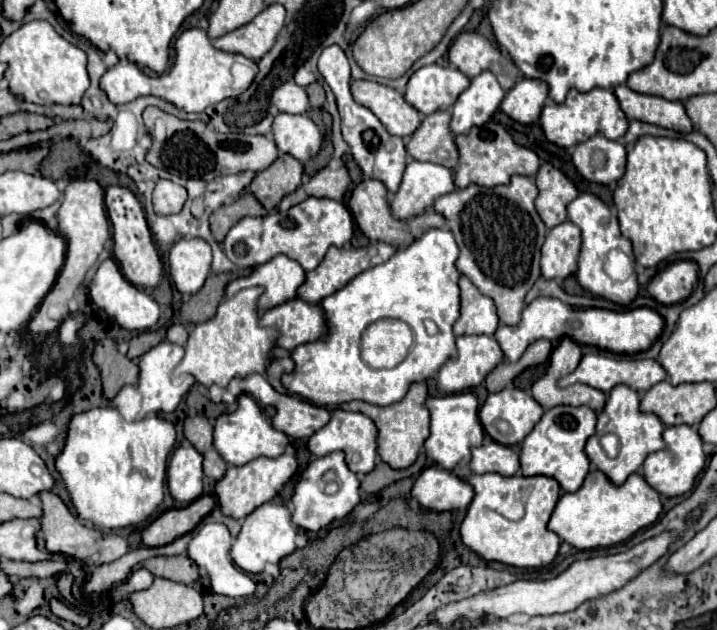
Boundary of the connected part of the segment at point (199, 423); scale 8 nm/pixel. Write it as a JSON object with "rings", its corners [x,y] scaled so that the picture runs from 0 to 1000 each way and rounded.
{"rings":[[[271,660],[257,670],[257,692],[285,724],[285,740],[315,740],[296,705],[296,676],[287,660]]]}

